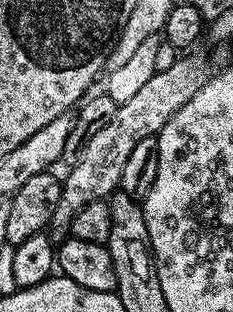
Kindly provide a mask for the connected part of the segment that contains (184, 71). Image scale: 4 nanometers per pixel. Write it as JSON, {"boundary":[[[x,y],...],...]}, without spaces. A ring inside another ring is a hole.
{"boundary":[[[197,53],[179,56],[171,68],[151,76],[151,80],[143,84],[143,89],[136,96],[131,96],[131,100],[120,103],[110,122],[100,132],[95,132],[95,136],[91,136],[87,148],[83,148],[83,156],[79,156],[74,166],[68,167],[69,175],[64,175],[61,199],[51,223],[54,239],[61,240],[66,237],[71,220],[75,212],[79,212],[79,208],[89,202],[108,199],[109,195],[120,187],[123,168],[127,165],[127,159],[130,158],[135,144],[139,144],[139,140],[144,138],[156,138],[167,120],[171,120],[171,116],[175,116],[175,112],[179,112],[179,108],[183,108],[183,104],[187,104],[187,100],[191,100],[191,96],[195,96],[195,92],[199,92],[199,88],[209,82],[209,62]]]}

